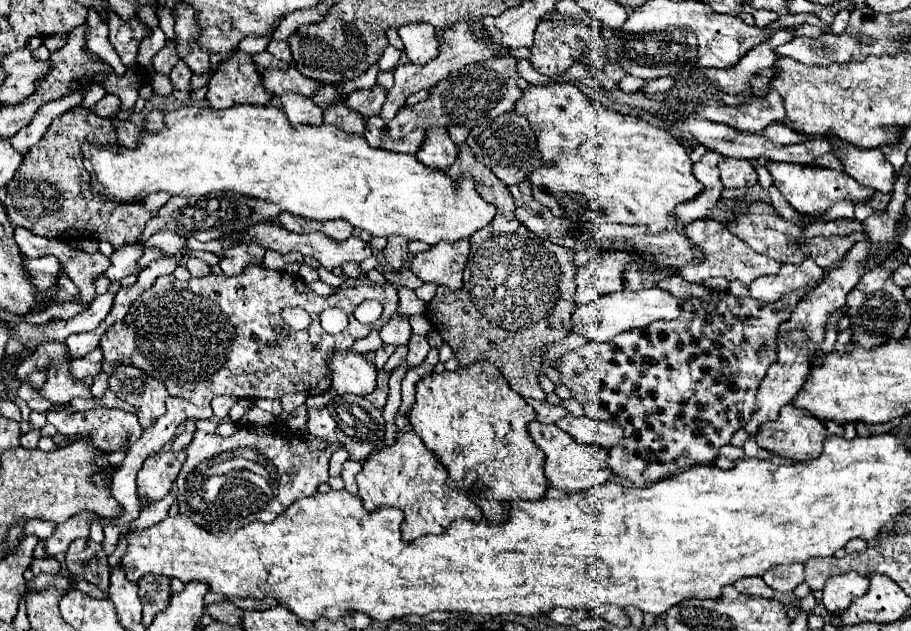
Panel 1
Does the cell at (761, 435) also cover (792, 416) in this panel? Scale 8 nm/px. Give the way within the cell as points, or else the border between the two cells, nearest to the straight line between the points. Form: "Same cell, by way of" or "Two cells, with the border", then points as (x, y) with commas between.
Same cell, by way of (777, 426)

